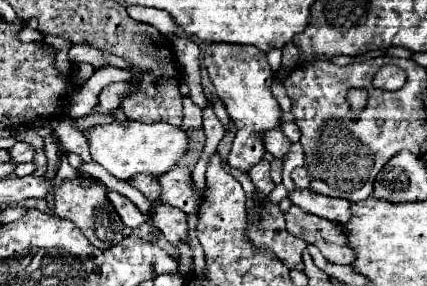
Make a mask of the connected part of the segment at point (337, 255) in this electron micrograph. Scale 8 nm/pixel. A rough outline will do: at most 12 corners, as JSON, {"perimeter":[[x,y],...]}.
{"perimeter":[[289,208],[293,236],[315,244],[329,262],[353,264],[341,224]]}

